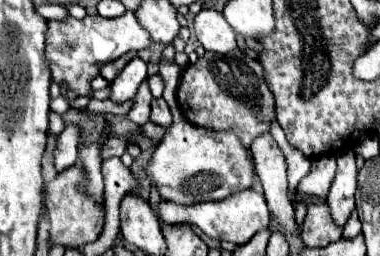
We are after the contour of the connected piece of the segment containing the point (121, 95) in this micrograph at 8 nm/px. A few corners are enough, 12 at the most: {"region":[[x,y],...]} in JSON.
{"region":[[137,56],[111,82],[111,100],[133,98],[147,78],[147,66]]}

